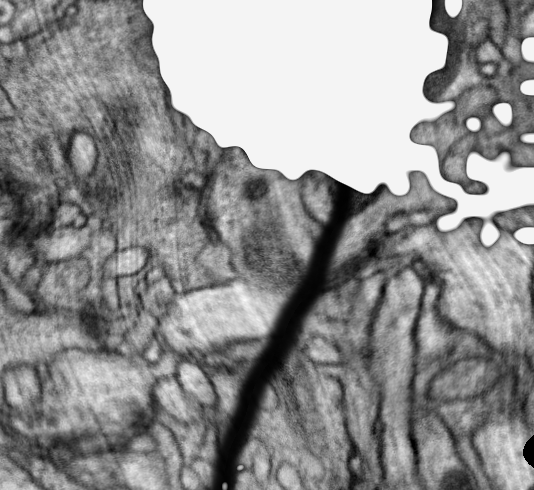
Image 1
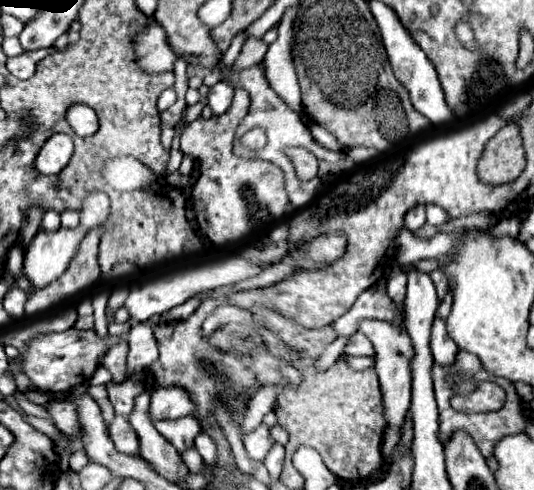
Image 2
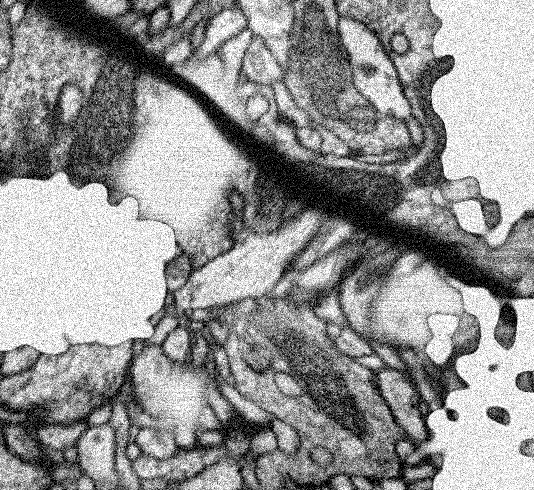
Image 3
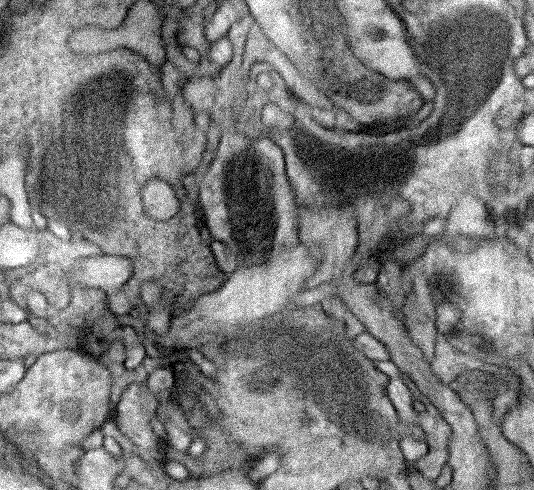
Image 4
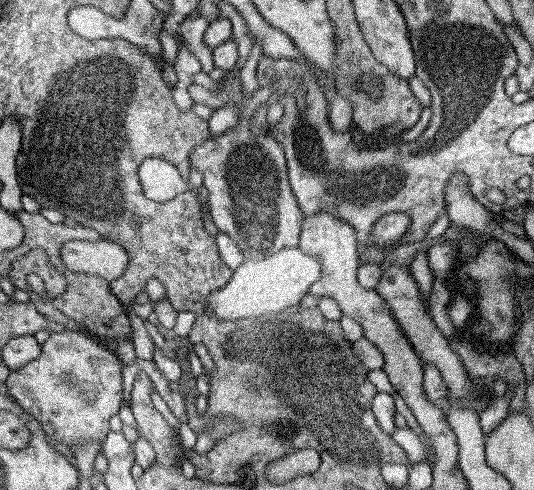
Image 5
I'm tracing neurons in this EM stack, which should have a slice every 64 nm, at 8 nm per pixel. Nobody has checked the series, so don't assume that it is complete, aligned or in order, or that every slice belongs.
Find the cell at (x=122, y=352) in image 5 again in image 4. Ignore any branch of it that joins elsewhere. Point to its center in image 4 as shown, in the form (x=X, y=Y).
(x=117, y=351)

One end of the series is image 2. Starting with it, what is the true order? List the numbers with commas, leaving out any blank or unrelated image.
2, 1, 3, 4, 5

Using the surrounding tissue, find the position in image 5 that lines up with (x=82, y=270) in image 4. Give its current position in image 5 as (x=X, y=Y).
(x=77, y=253)

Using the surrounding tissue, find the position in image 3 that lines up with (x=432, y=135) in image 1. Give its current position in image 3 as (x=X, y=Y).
(x=461, y=192)

